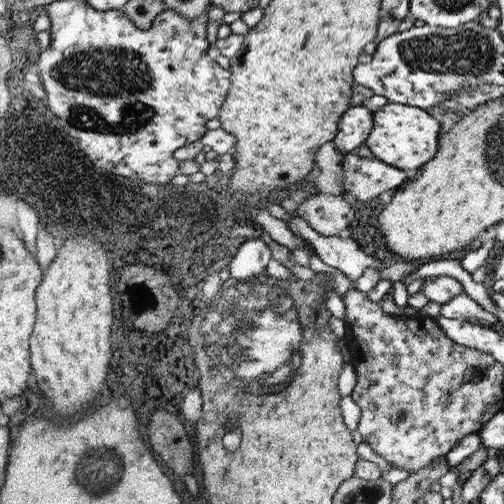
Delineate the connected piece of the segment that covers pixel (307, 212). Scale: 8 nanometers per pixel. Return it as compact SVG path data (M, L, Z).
M322 192L306 197L296 212L322 236L343 236L354 217L352 205L342 195L332 196Z

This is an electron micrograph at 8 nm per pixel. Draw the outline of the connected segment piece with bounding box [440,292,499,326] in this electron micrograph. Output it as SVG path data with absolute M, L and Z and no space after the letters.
M464 292L451 302L442 305L440 315L452 318L452 320L468 318L468 320L476 320L478 323L487 326L492 326L499 321L496 315L486 311L484 307Z

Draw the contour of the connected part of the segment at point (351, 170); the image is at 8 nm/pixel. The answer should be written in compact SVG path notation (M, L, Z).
M356 152L343 156L341 170L342 173L344 173L345 192L350 192L358 202L368 202L368 200L372 200L372 198L376 198L376 196L386 193L387 190L396 189L397 187L402 186L408 179L406 177L406 172L403 169L395 168L395 166L390 164L385 164L384 161L380 161L376 157L374 159L360 158Z

